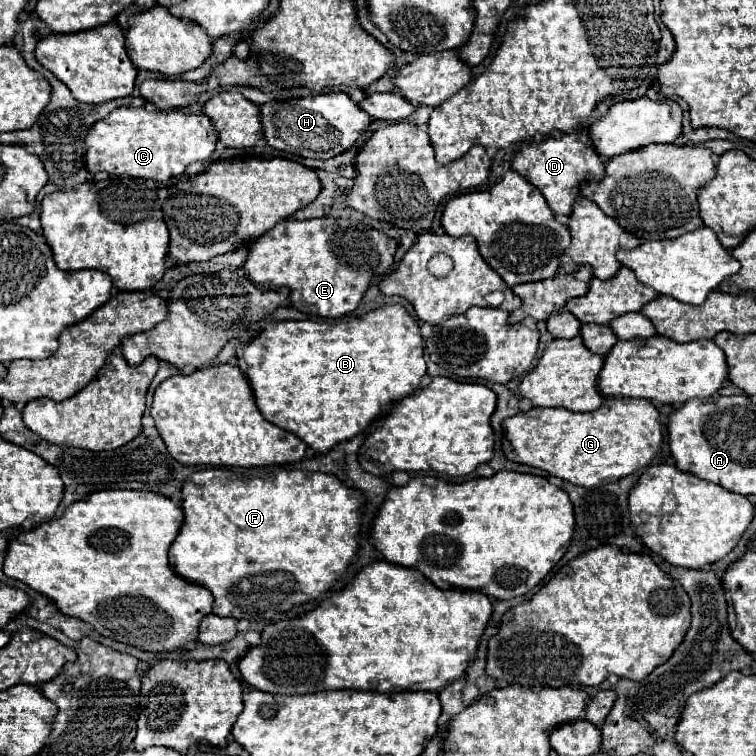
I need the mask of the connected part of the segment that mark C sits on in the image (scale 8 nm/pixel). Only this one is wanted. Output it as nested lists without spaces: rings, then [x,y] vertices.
[[[119,107],[111,111],[105,119],[97,121],[91,131],[85,137],[85,163],[91,173],[111,173],[111,175],[131,175],[141,179],[153,179],[153,181],[167,181],[171,177],[179,177],[185,167],[193,161],[205,161],[215,151],[217,145],[217,133],[209,121],[207,115],[197,113],[189,115],[183,111],[159,111],[159,109],[147,109],[147,107]]]

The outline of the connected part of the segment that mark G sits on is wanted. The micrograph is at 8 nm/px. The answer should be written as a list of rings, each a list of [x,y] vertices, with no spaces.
[[[605,399],[599,409],[589,413],[533,407],[527,413],[505,419],[503,427],[511,445],[511,453],[507,455],[511,461],[543,469],[581,487],[613,483],[645,469],[663,443],[659,411],[645,399]]]

